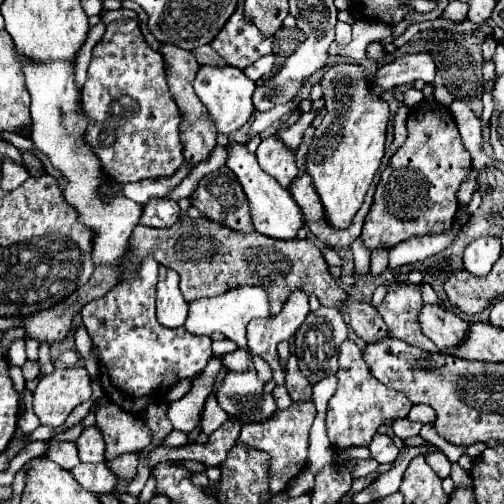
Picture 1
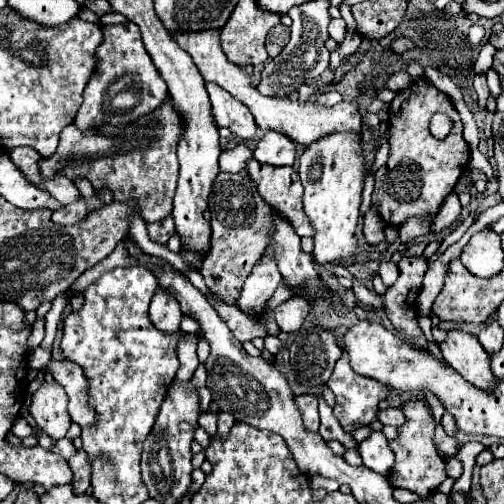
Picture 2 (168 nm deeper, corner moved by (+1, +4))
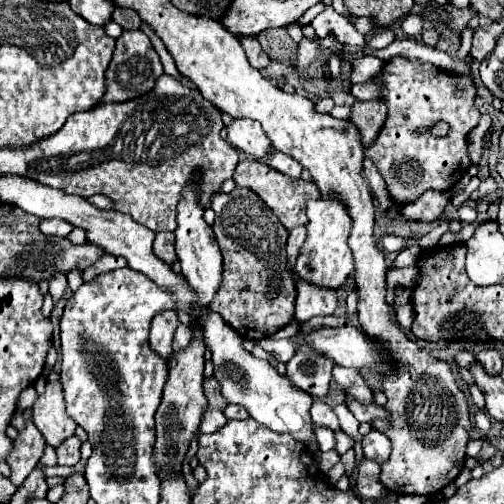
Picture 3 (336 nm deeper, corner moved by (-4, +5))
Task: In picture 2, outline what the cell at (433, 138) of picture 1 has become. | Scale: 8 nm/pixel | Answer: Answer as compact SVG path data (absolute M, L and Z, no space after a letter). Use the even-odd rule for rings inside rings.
M427 79L413 81L407 89L397 91L395 99L389 103L389 159L387 159L387 165L377 169L375 191L373 191L373 205L377 207L381 219L387 225L397 227L399 223L403 223L409 217L427 217L427 215L435 215L439 211L439 205L453 191L453 187L457 185L459 177L463 175L463 171L469 163L469 145L465 143L461 131L463 131L463 125L459 121L457 109L453 107L451 99L445 93L441 93L437 87L433 87L433 83L427 83ZM437 111L447 113L453 119L453 129L447 135L447 139L443 139L443 141L437 141L429 133L431 115Z

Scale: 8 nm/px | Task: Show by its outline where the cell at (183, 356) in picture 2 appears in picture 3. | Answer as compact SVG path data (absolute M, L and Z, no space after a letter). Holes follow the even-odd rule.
M180 324L178 330L176 330L176 334L174 334L174 342L172 342L174 352L184 350L190 342L192 342L192 328L188 324Z

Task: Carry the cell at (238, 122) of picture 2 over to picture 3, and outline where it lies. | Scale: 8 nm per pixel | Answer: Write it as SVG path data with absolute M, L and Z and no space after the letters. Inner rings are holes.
M234 118L232 124L226 126L228 140L232 146L244 150L254 158L266 158L270 152L270 140L266 138L260 122L250 118Z

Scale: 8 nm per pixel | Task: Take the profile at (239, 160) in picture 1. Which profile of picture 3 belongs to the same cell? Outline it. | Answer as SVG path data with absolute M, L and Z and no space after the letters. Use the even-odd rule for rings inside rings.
M296 278L296 320L302 324L312 316L328 316L336 310L338 296L336 290L326 286L316 286L302 278Z

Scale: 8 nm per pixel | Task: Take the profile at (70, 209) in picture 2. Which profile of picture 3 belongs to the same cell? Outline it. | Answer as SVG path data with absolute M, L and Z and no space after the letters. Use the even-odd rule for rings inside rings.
M58 218L42 222L42 230L46 234L54 234L54 236L68 236L72 232L72 228L74 226L70 222L64 222L64 220L58 220Z

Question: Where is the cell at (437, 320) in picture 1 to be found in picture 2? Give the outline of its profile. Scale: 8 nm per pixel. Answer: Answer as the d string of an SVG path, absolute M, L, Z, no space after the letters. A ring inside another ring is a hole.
M449 331L447 341L439 345L445 361L471 385L483 391L495 391L497 379L489 367L489 355L475 335L465 331Z

